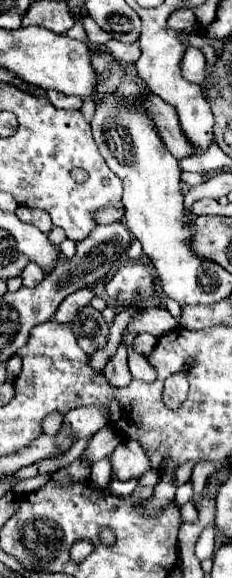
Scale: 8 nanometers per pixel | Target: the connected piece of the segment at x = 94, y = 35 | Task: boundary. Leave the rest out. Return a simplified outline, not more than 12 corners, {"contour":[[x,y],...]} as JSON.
{"contour":[[89,16],[83,28],[93,44],[105,46],[113,36],[101,30]]}

